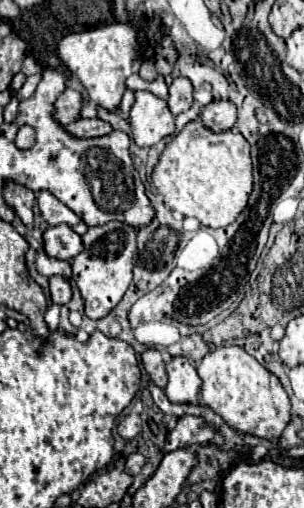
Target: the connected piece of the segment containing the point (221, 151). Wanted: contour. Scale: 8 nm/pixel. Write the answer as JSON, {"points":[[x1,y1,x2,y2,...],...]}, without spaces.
{"points":[[194,119,164,147,152,171,152,183,168,209,196,217,206,227,226,227,244,211,253,189,250,145,238,129,214,133]]}

